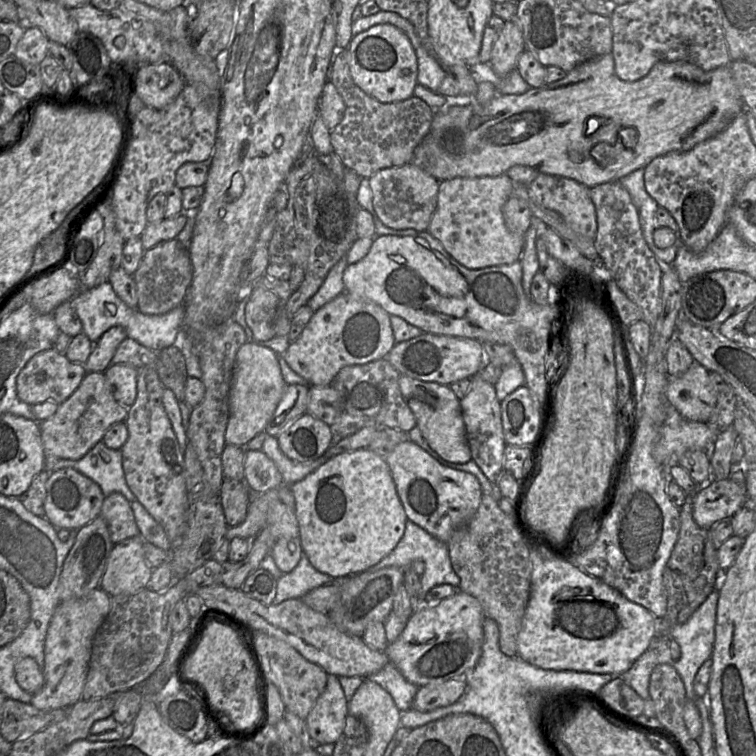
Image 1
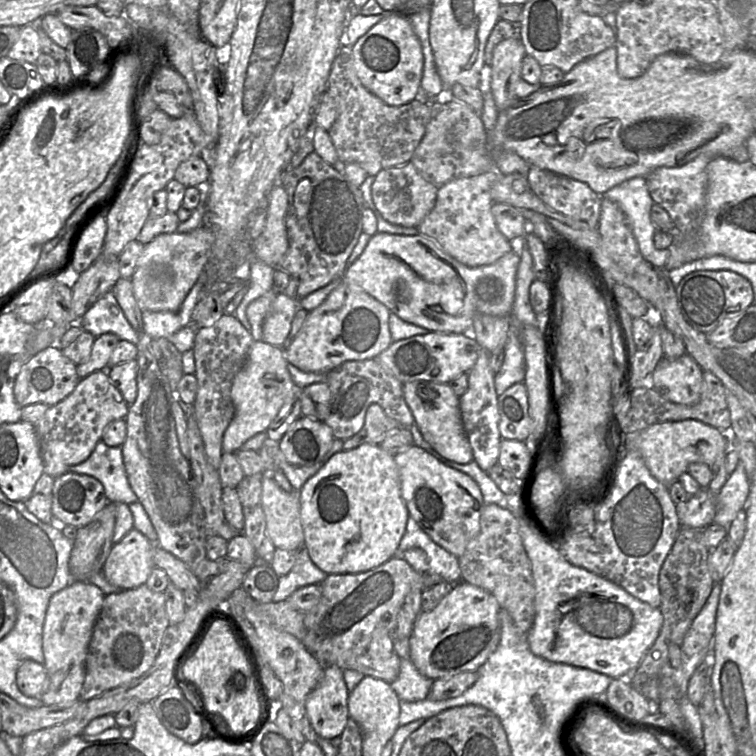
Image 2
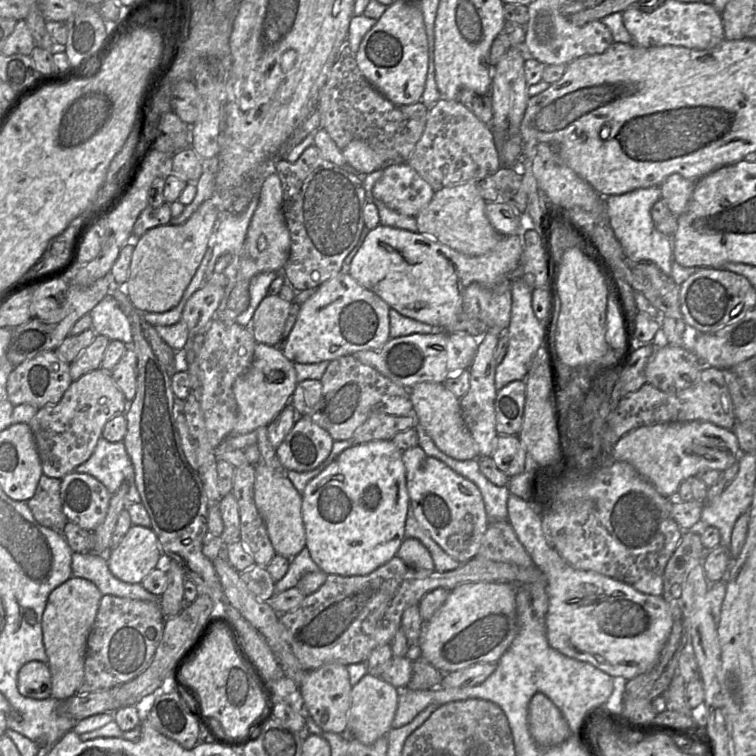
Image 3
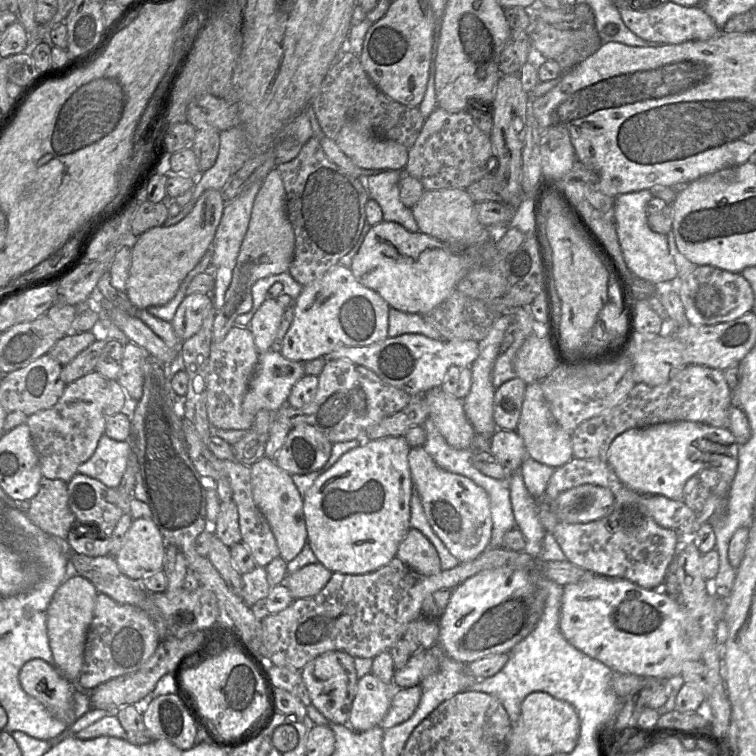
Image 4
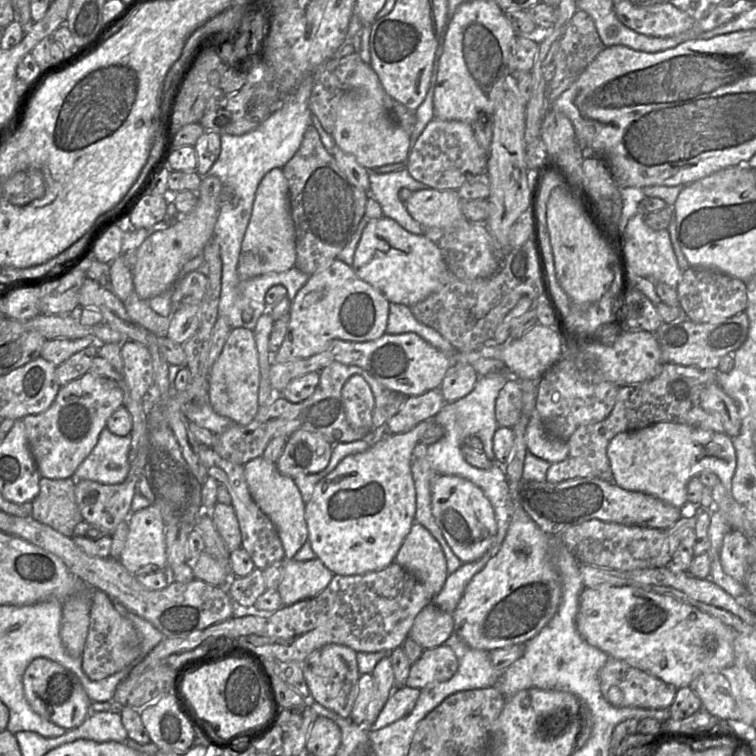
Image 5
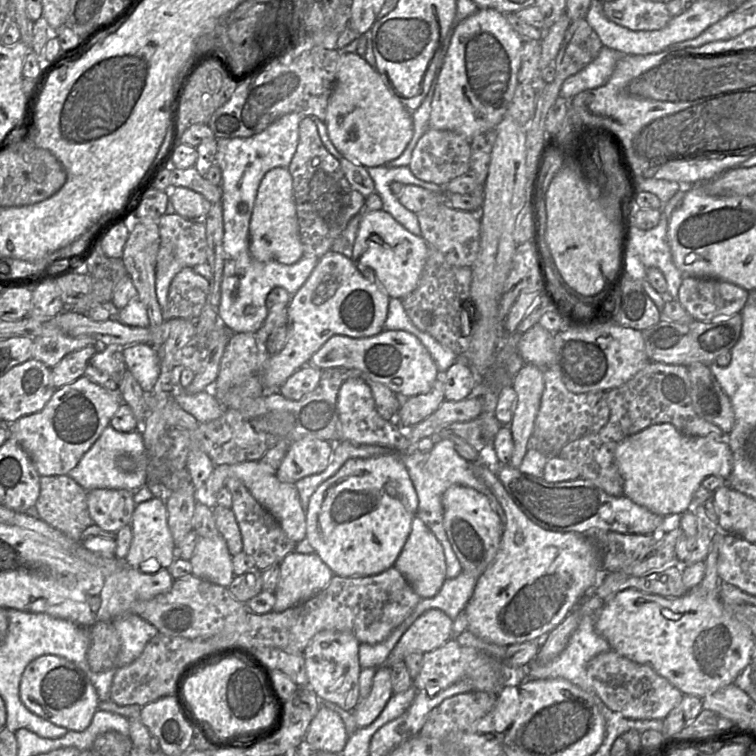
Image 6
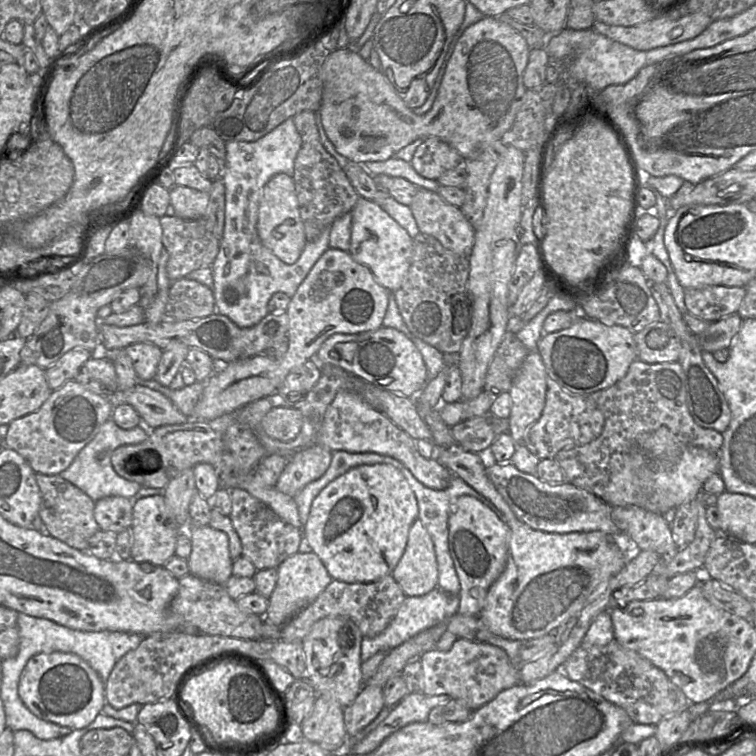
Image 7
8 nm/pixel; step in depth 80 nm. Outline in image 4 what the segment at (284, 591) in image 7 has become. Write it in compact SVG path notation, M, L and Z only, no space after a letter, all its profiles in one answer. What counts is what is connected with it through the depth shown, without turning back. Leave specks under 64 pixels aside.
M316 562L287 574L283 583L289 589L294 600L308 598L318 594L326 586L332 573L323 564Z

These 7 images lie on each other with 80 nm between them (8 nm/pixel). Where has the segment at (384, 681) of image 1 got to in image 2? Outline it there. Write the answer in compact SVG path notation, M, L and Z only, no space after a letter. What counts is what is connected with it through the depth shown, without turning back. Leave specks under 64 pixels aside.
M400 659L400 672L390 683L400 701L415 702L427 698L434 680L421 674L410 659Z

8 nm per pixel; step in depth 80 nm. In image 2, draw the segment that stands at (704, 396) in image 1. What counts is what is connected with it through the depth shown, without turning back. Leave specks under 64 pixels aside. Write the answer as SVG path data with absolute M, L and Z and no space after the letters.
M688 353L675 360L663 357L649 383L671 402L695 405L701 398L703 373L704 370Z

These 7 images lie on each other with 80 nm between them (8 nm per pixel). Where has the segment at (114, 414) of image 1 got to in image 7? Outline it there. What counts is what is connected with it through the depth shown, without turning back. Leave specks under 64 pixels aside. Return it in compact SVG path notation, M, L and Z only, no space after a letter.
M75 379L52 391L35 412L13 420L8 425L4 446L21 455L35 473L58 475L66 470L78 453L95 437L99 428L112 417L114 406Z

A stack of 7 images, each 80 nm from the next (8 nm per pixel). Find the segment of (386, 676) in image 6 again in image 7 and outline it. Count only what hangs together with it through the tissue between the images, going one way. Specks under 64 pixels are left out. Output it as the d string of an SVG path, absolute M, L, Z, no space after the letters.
M364 685L354 702L344 708L348 737L353 737L376 719L384 708L383 687Z

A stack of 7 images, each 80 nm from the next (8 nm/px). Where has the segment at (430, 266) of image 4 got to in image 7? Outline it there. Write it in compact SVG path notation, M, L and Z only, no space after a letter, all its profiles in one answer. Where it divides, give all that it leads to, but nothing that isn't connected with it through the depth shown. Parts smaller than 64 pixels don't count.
M359 197L352 210L352 232L349 253L373 273L376 281L393 293L399 289L412 263L414 239L373 200Z

